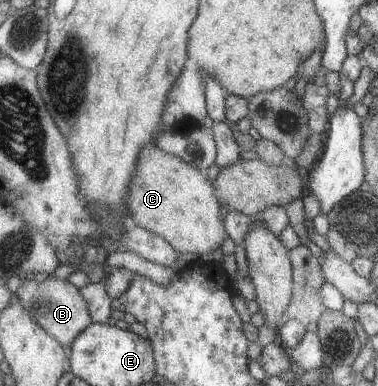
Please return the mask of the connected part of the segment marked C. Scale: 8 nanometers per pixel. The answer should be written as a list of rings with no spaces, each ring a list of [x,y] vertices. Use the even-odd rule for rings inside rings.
[[[150,143],[140,151],[139,165],[133,174],[130,192],[127,194],[127,214],[132,225],[140,225],[161,236],[177,253],[192,253],[197,259],[209,260],[209,250],[219,247],[224,238],[228,237],[223,220],[218,219],[220,207],[213,186],[198,169],[185,163],[181,158],[160,150],[156,143]]]

